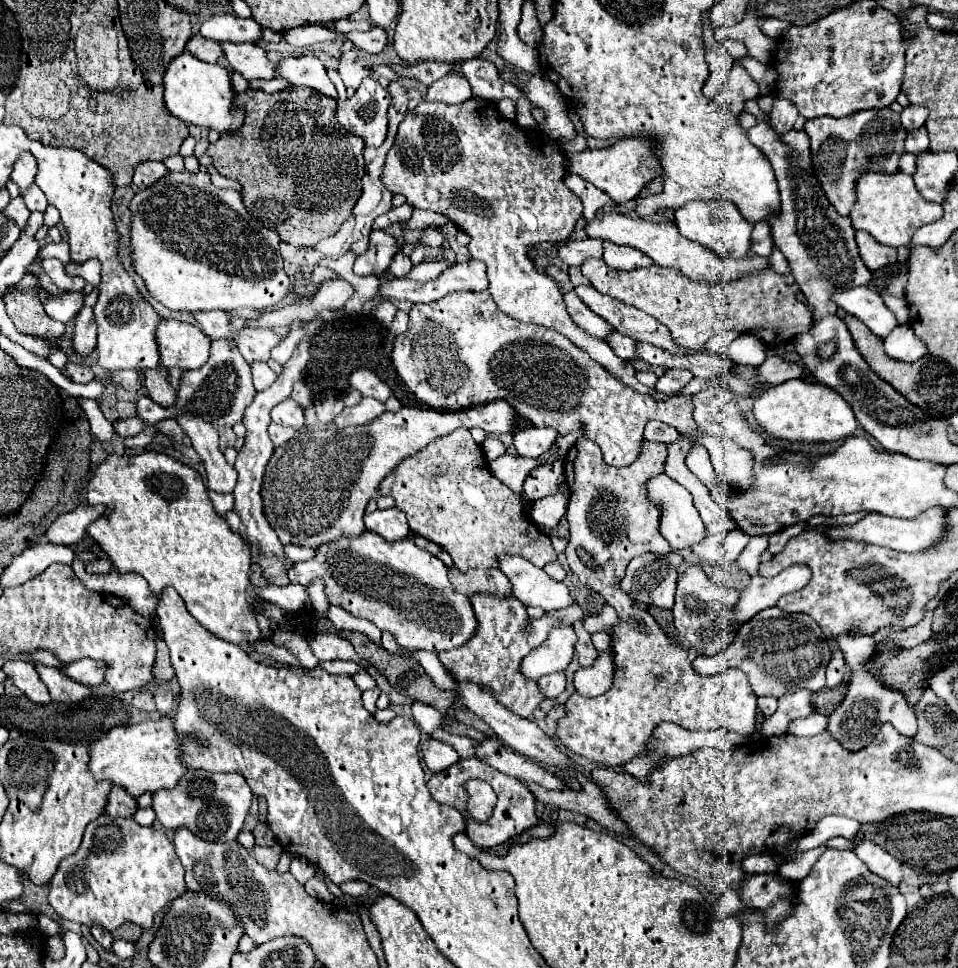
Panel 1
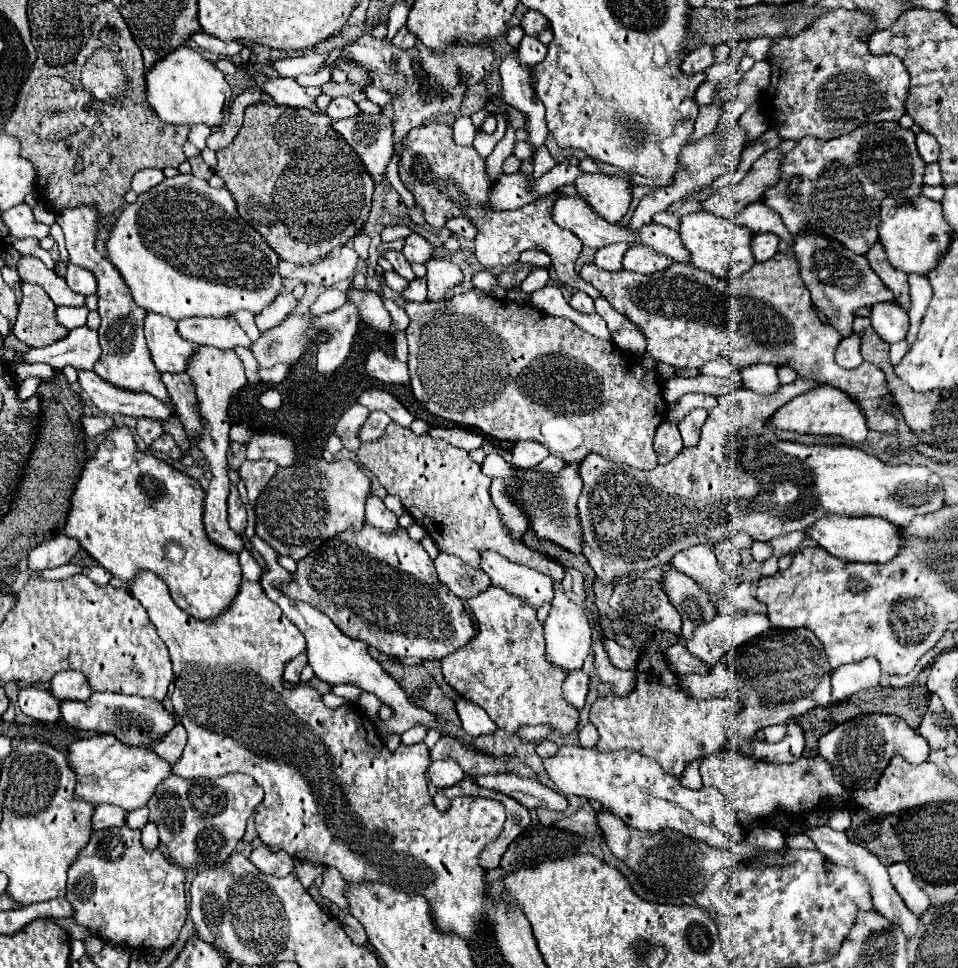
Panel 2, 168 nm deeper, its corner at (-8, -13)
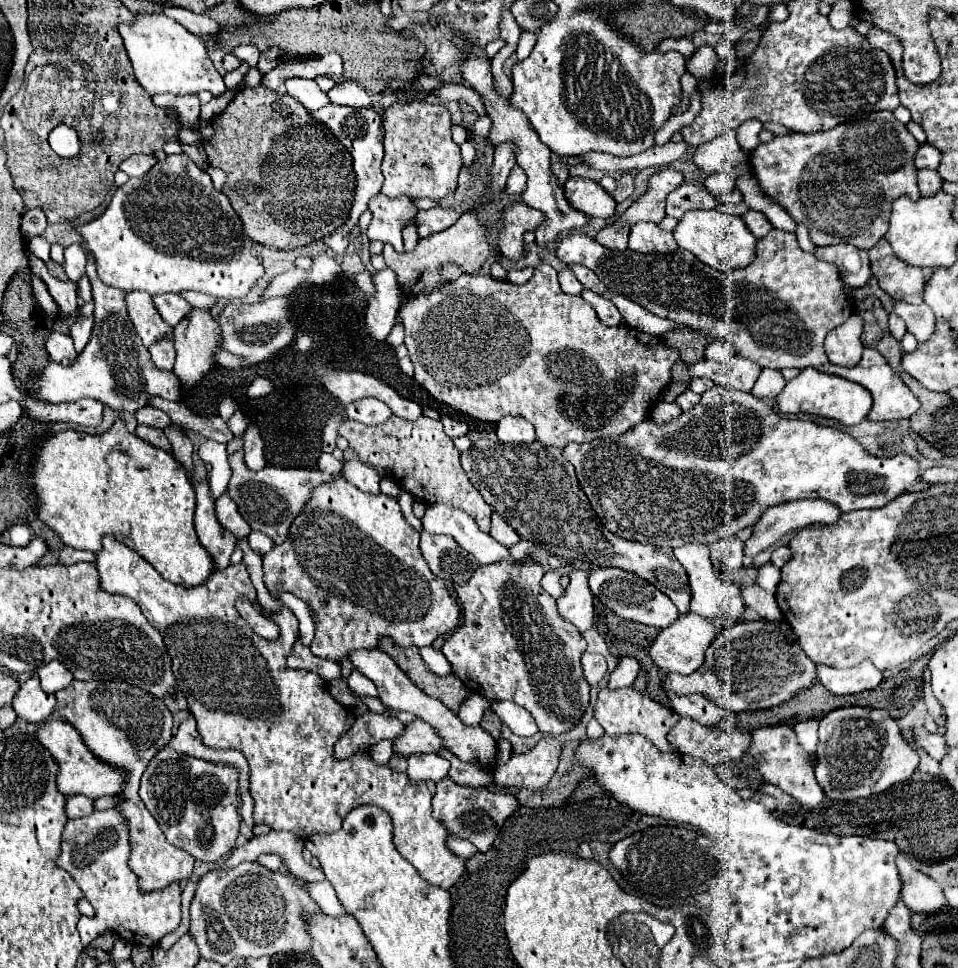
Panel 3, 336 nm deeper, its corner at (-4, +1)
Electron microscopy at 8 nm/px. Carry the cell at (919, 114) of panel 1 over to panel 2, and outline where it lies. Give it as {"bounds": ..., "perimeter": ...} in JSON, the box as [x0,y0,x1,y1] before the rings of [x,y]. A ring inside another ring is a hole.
{"bounds":[916,132,940,162],"perimeter":[[[920,132],[920,134],[916,136],[916,146],[918,146],[918,152],[920,152],[920,156],[922,156],[924,162],[936,162],[936,160],[938,160],[940,150],[938,150],[936,138],[934,138],[932,134]]]}

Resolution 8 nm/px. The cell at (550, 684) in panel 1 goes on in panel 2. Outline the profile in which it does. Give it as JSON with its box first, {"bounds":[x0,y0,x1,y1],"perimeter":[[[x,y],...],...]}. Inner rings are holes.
{"bounds":[562,670,588,710],"perimeter":[[[580,670],[580,672],[572,672],[570,676],[566,676],[562,684],[562,692],[568,704],[572,704],[576,710],[582,710],[586,702],[586,692],[588,692],[588,674]]]}

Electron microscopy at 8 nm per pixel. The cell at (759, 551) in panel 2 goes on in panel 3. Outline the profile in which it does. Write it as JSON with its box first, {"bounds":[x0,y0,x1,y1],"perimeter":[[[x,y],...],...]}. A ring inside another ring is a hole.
{"bounds":[744,500,840,556],"perimeter":[[[796,500],[796,502],[782,502],[780,506],[772,506],[772,510],[766,510],[760,520],[752,526],[752,536],[744,542],[746,556],[756,556],[758,552],[774,546],[786,532],[796,532],[806,526],[814,524],[836,524],[840,518],[840,510],[824,500]]]}

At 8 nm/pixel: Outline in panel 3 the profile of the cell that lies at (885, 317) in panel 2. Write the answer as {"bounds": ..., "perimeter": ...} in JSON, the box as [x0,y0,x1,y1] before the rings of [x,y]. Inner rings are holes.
{"bounds":[894,302,936,342],"perimeter":[[[894,302],[894,314],[898,314],[906,322],[908,332],[914,334],[918,342],[926,342],[928,338],[932,338],[936,318],[932,310],[928,310],[928,306],[924,304],[912,306],[906,302]]]}

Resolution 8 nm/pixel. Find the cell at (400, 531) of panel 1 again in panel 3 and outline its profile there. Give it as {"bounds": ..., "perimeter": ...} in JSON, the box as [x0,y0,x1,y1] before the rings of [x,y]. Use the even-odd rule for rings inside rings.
{"bounds":[342,460,380,494],"perimeter":[[[344,460],[342,464],[344,478],[358,486],[364,492],[378,494],[380,492],[380,472],[360,460]]]}

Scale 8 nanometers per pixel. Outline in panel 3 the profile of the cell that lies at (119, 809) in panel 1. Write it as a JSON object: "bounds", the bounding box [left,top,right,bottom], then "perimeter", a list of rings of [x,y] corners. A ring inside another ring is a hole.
{"bounds":[64,796,94,818],"perimeter":[[[68,796],[64,810],[66,810],[68,818],[88,816],[88,814],[94,812],[94,800],[86,798],[86,796]]]}

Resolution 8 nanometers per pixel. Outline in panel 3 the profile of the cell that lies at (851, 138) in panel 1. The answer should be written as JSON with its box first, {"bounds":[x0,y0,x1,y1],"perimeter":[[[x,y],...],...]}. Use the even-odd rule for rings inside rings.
{"bounds":[750,112,920,250],"perimeter":[[[872,112],[866,118],[844,122],[828,132],[774,136],[770,142],[758,144],[758,148],[750,154],[750,166],[762,190],[772,196],[798,224],[822,228],[822,238],[812,238],[814,244],[832,246],[842,242],[860,250],[870,250],[888,232],[890,218],[884,218],[884,214],[892,208],[892,202],[900,196],[910,196],[912,200],[920,198],[916,180],[918,168],[914,166],[918,146],[916,138],[894,118],[892,112]]]}

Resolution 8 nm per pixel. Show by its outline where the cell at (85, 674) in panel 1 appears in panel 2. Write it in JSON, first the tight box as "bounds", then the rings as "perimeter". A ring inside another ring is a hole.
{"bounds":[50,672,92,700],"perimeter":[[[60,672],[60,676],[54,676],[50,680],[52,688],[50,692],[58,700],[88,700],[92,696],[92,688],[88,688],[88,678],[80,672]]]}

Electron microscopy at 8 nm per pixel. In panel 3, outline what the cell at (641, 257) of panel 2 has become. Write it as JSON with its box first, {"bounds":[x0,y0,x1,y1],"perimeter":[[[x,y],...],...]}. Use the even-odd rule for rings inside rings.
{"bounds":[628,222,678,254],"perimeter":[[[638,222],[636,226],[632,226],[628,248],[642,254],[652,254],[652,252],[664,254],[678,250],[672,232],[666,232],[658,224],[650,222]]]}

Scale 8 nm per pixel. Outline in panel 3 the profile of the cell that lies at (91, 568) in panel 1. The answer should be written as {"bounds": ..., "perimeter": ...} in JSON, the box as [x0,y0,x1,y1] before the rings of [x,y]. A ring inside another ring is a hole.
{"bounds":[58,546,96,564],"perimeter":[[[64,546],[60,556],[58,556],[58,564],[76,564],[76,562],[94,562],[96,554],[88,552],[88,550],[76,550],[70,546]]]}

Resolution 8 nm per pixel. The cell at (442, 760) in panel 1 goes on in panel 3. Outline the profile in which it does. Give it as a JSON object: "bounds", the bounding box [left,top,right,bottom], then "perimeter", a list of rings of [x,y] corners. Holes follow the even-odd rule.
{"bounds":[408,754,450,782],"perimeter":[[[414,754],[408,758],[408,778],[412,782],[438,782],[448,774],[450,762],[438,754]]]}

